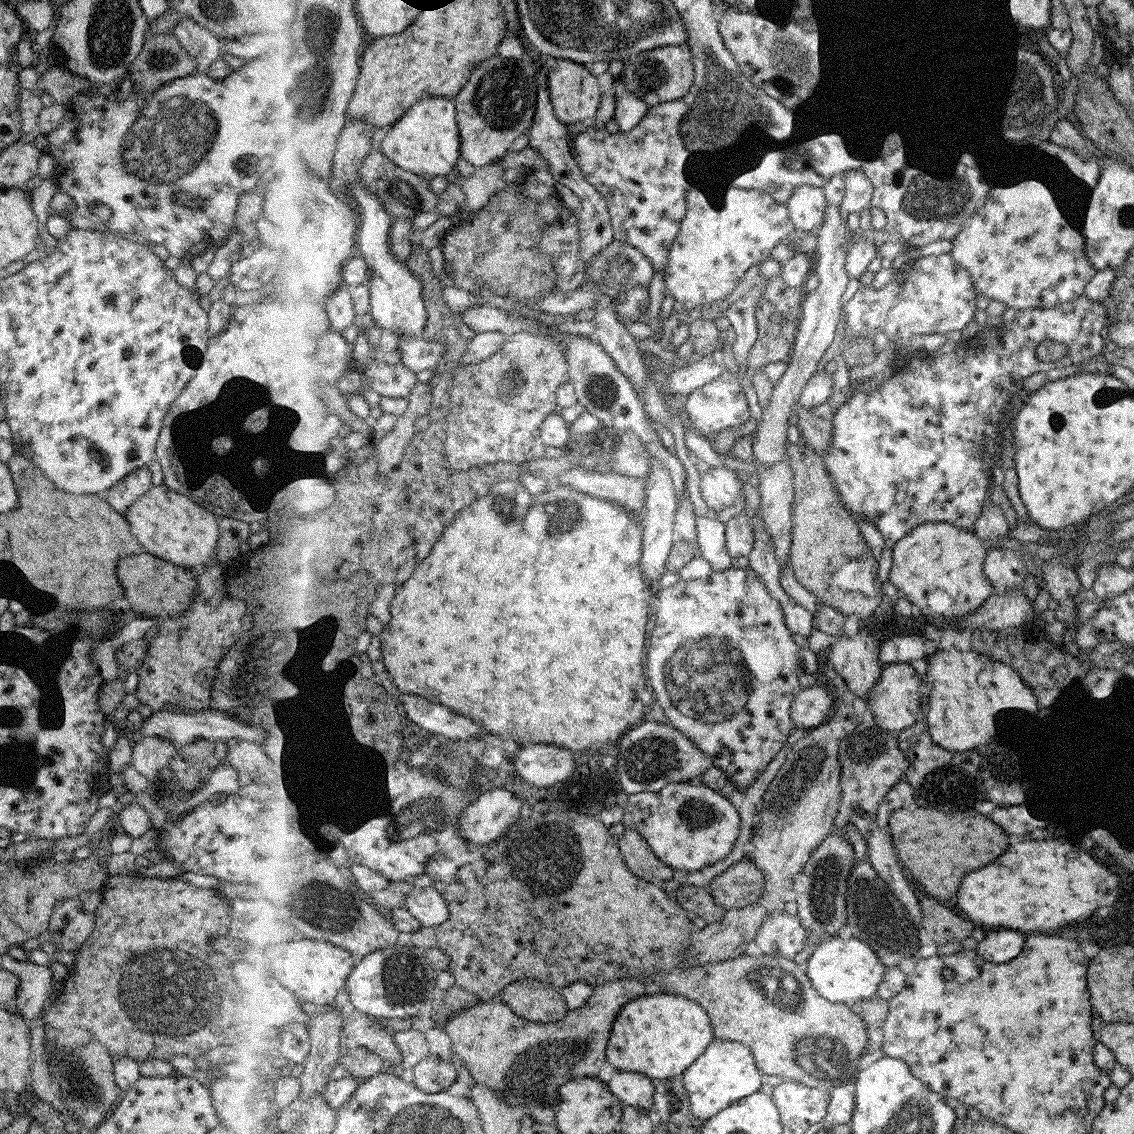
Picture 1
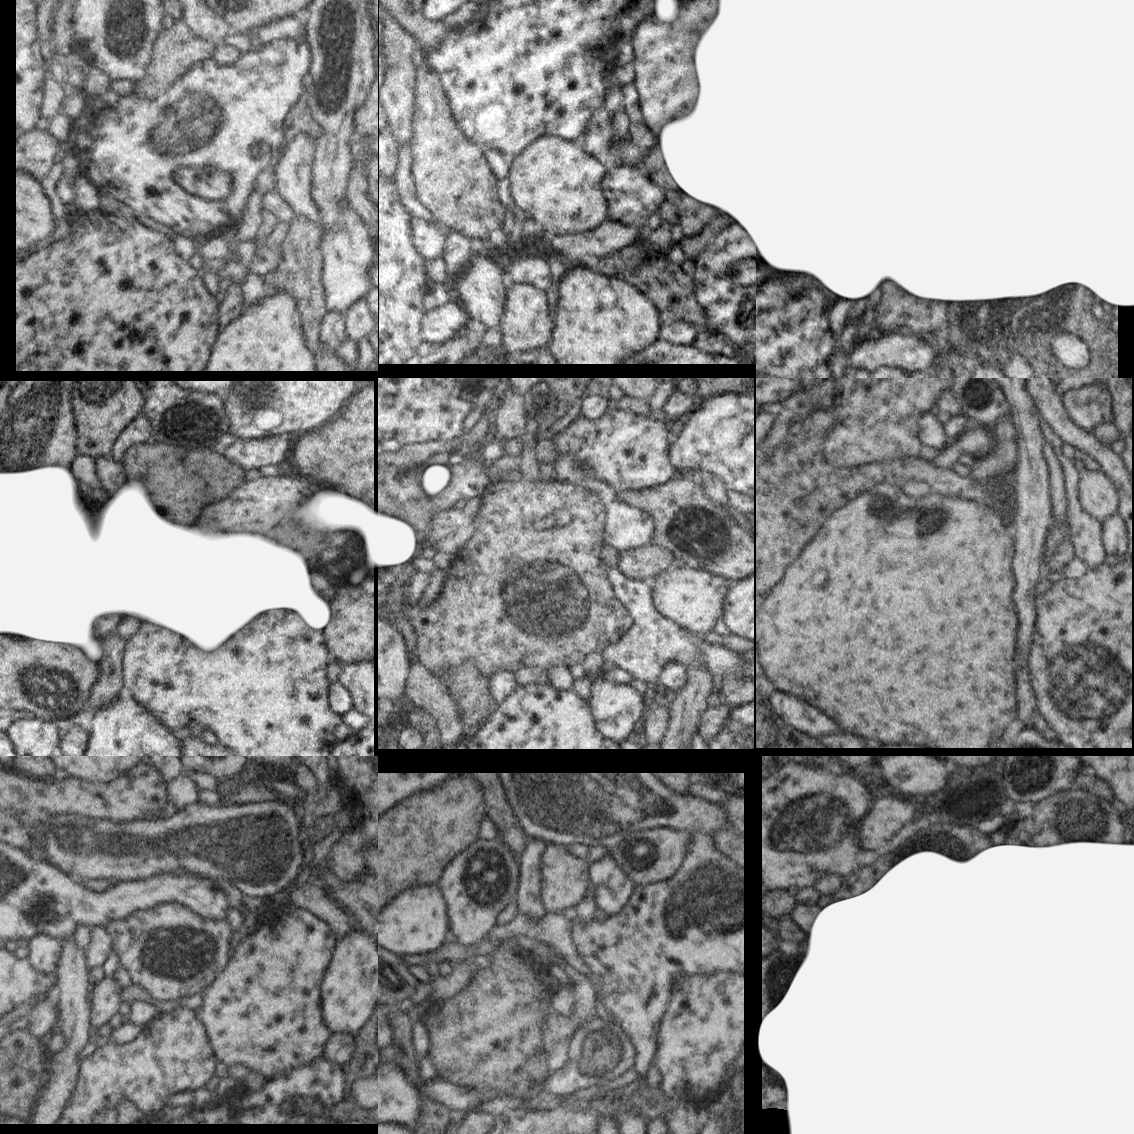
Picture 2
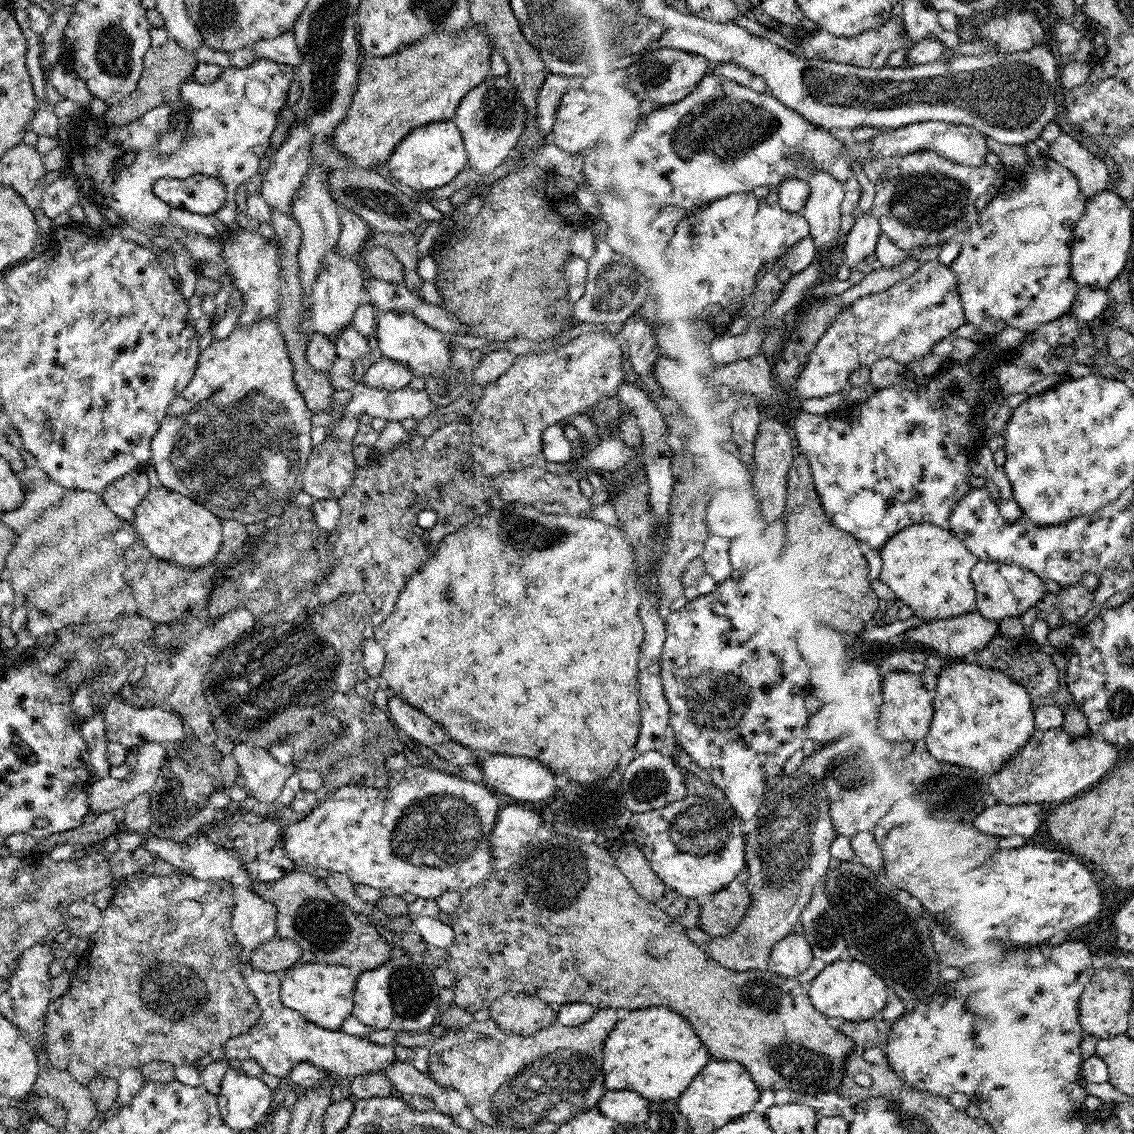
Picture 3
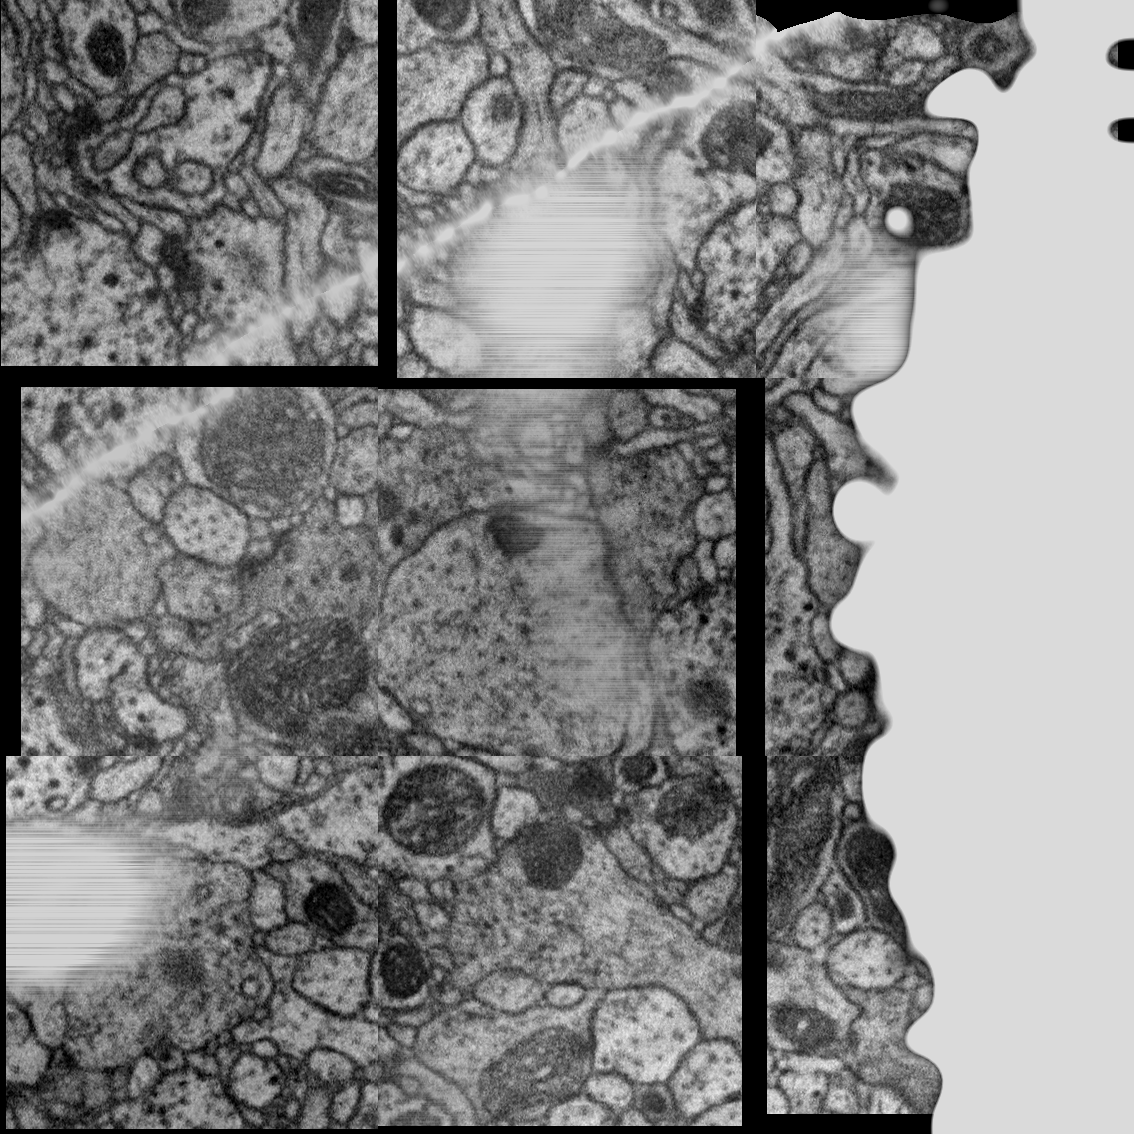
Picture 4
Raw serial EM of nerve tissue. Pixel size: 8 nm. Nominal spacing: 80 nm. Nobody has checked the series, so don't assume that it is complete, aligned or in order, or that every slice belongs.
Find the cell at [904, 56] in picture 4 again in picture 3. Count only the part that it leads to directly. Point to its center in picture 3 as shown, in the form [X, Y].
[921, 20]

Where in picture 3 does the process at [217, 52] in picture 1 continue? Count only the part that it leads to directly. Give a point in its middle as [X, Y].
[171, 7]

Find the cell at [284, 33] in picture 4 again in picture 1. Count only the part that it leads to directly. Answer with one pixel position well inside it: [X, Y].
[254, 46]

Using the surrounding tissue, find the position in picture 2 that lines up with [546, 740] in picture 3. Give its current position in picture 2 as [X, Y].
[919, 724]

